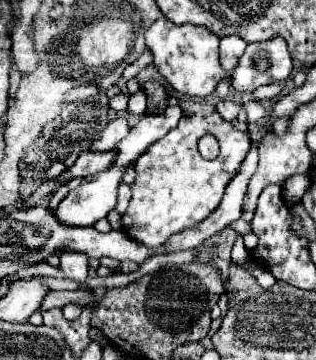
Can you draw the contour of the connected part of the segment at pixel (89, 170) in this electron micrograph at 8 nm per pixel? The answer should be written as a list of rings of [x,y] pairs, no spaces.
[[[111,150],[111,152],[81,152],[77,162],[71,168],[67,168],[63,174],[59,174],[55,178],[55,182],[67,184],[73,178],[85,178],[85,176],[97,174],[101,170],[107,170],[107,166],[111,166],[113,158],[115,158],[115,150]]]

